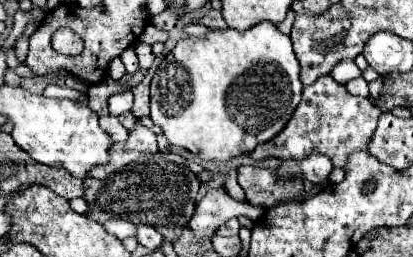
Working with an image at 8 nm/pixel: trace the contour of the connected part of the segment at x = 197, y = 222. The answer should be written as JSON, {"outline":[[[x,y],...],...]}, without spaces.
{"outline":[[[217,187],[217,189],[209,189],[207,195],[199,201],[189,221],[189,227],[193,229],[195,237],[213,237],[215,229],[227,223],[231,217],[245,215],[255,221],[263,213],[265,213],[263,207],[239,203],[225,191],[225,187]]]}

